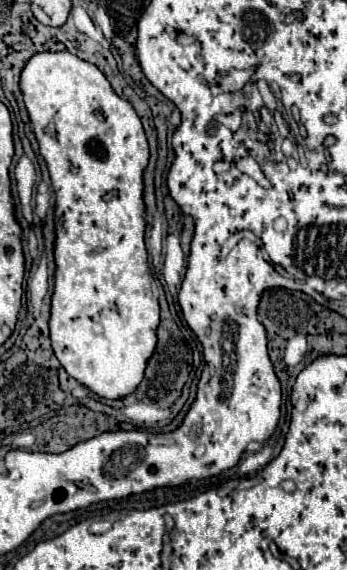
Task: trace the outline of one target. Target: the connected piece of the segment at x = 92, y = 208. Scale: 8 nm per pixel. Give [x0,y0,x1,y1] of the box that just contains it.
[20,52,160,400]

